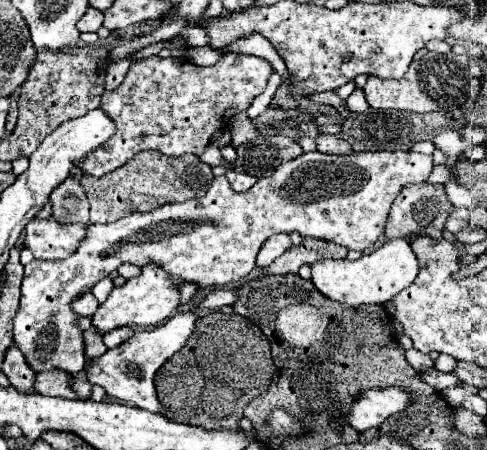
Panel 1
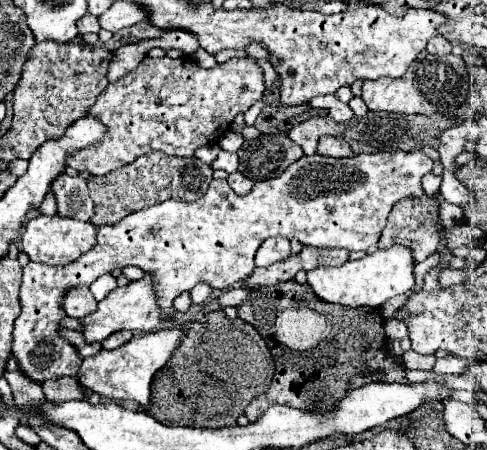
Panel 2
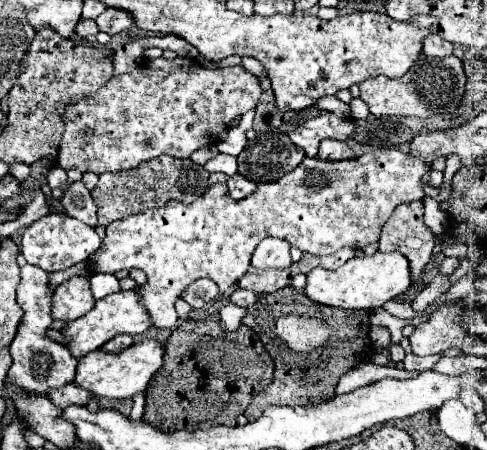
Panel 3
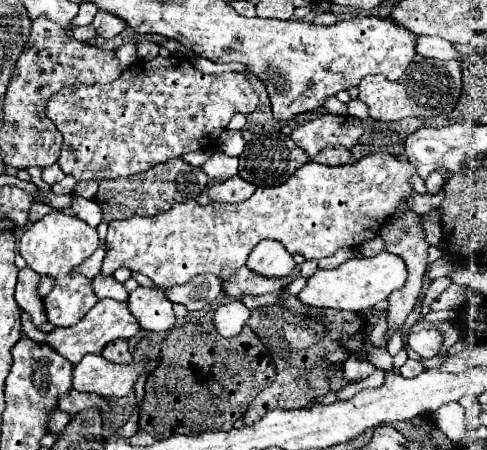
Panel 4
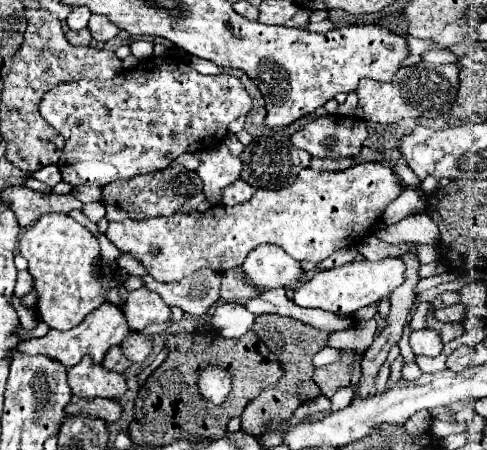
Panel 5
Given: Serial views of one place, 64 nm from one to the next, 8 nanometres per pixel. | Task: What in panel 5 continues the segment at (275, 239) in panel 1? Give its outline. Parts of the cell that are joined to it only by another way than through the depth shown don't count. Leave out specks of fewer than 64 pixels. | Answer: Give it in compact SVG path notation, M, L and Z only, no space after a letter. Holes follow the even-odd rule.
M260 244L254 248L242 264L242 270L252 280L252 284L262 290L292 286L304 274L300 262L296 262L276 244Z

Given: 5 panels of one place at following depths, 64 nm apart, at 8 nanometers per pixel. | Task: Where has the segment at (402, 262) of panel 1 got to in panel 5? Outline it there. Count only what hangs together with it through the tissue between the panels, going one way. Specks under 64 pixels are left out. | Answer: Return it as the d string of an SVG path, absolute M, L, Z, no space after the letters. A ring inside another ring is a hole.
M382 258L378 262L370 260L360 260L360 262L350 262L340 268L324 270L324 272L314 272L314 276L304 282L300 288L294 292L294 304L304 306L304 308L322 308L338 314L354 314L356 310L380 302L384 296L388 296L394 288L398 288L404 282L404 272L406 266L400 258Z

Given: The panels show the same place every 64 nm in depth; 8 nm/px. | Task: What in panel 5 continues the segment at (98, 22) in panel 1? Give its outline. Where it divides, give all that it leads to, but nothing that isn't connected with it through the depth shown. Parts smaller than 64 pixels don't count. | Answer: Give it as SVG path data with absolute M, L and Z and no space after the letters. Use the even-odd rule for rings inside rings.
M84 28L84 30L76 30L76 32L70 30L66 36L68 36L68 40L72 40L72 42L76 42L76 44L82 44L82 46L90 44L90 40L92 40L88 28Z

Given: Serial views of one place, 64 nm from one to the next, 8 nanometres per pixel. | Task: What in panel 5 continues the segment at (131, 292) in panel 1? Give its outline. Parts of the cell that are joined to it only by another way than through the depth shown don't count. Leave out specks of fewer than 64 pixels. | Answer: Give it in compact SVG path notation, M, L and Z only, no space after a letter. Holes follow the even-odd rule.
M104 302L102 306L98 306L94 312L90 312L78 326L74 326L72 330L60 332L60 330L50 330L46 336L42 338L32 338L32 340L24 340L18 344L18 350L28 354L28 356L36 356L36 354L48 354L54 360L60 360L64 366L74 366L80 362L82 356L92 356L92 360L100 362L104 358L104 352L114 346L120 344L124 340L124 336L130 334L130 326L128 320L122 312L122 308L118 304L108 304Z

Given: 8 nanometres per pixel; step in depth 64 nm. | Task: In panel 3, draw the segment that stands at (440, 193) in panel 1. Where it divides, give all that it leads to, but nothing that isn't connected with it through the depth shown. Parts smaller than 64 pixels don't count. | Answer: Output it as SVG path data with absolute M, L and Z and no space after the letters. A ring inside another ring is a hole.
M406 202L396 206L392 216L382 228L380 252L400 250L412 270L412 280L416 280L434 254L436 236L424 224L424 202Z

